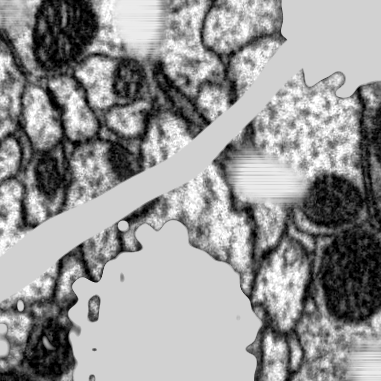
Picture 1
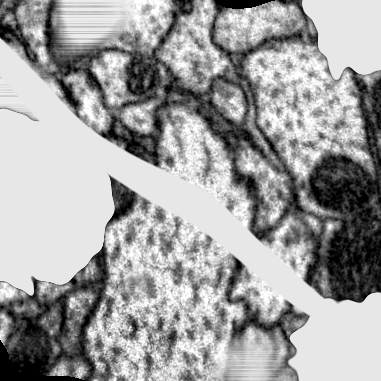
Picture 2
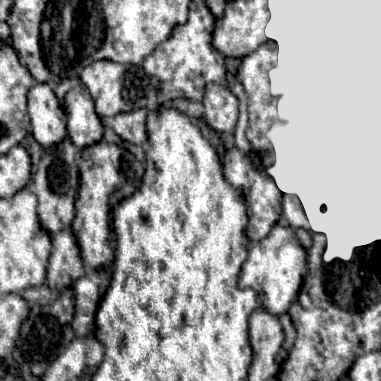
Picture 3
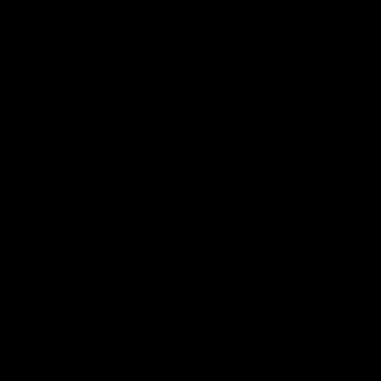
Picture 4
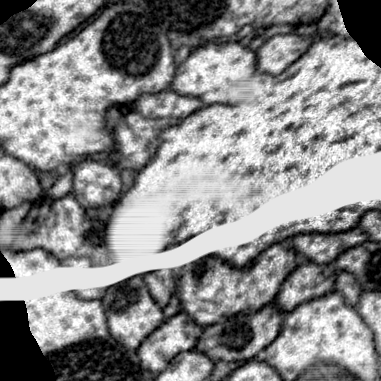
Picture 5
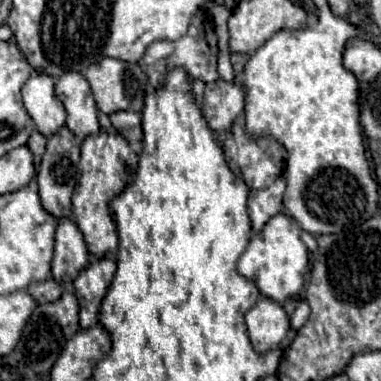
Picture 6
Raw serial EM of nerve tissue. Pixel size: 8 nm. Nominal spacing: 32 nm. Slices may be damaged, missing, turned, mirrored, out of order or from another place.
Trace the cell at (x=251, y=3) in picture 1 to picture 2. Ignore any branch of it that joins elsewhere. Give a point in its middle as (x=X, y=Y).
(x=253, y=16)

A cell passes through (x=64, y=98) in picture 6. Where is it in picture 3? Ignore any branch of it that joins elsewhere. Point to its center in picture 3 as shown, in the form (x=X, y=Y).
(x=84, y=127)

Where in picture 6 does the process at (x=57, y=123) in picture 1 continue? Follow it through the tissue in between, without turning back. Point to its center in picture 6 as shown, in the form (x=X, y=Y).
(x=48, y=113)

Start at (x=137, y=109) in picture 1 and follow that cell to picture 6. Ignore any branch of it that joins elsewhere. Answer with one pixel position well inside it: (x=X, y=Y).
(x=126, y=123)

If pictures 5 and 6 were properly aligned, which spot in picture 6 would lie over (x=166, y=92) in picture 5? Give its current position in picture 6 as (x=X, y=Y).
(x=278, y=209)

